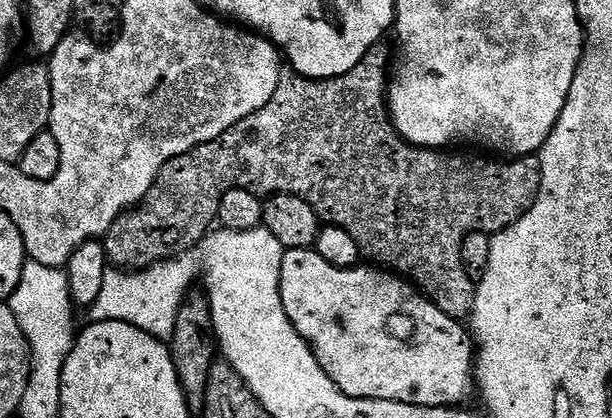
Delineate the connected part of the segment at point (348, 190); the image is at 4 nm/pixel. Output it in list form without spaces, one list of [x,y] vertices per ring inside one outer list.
[[[379,43],[374,48],[369,49],[364,55],[364,59],[360,59],[360,63],[356,63],[356,67],[352,67],[352,71],[348,71],[343,77],[333,77],[327,81],[312,81],[310,78],[302,77],[295,72],[283,75],[276,87],[276,95],[272,95],[272,99],[268,99],[268,103],[263,109],[248,115],[243,121],[236,123],[228,131],[224,131],[224,135],[196,147],[191,153],[185,153],[176,159],[172,159],[163,167],[156,183],[152,183],[148,195],[144,195],[142,202],[134,206],[133,209],[121,213],[116,219],[116,223],[112,223],[112,227],[106,232],[104,244],[106,246],[107,262],[122,271],[141,271],[150,265],[155,265],[158,261],[169,261],[183,253],[191,252],[195,247],[201,246],[202,240],[206,238],[207,233],[211,232],[212,226],[218,220],[220,199],[225,193],[233,189],[252,191],[257,197],[263,199],[273,197],[276,193],[287,193],[307,201],[316,211],[316,215],[327,226],[348,231],[348,235],[352,235],[352,239],[356,239],[359,254],[365,260],[366,257],[370,260],[367,262],[378,267],[389,267],[395,274],[401,275],[407,282],[413,283],[421,292],[425,293],[426,298],[431,303],[443,309],[449,317],[469,318],[474,304],[476,285],[460,263],[460,247],[470,233],[499,233],[501,229],[507,229],[512,223],[516,223],[516,219],[520,219],[524,213],[531,209],[534,206],[536,195],[540,191],[542,165],[537,156],[534,155],[513,159],[490,159],[494,161],[485,161],[484,158],[478,157],[475,161],[465,161],[458,154],[458,151],[419,149],[411,145],[409,141],[406,141],[397,133],[394,129],[394,123],[390,119],[388,66],[391,61],[391,46],[388,47],[386,43]]]

